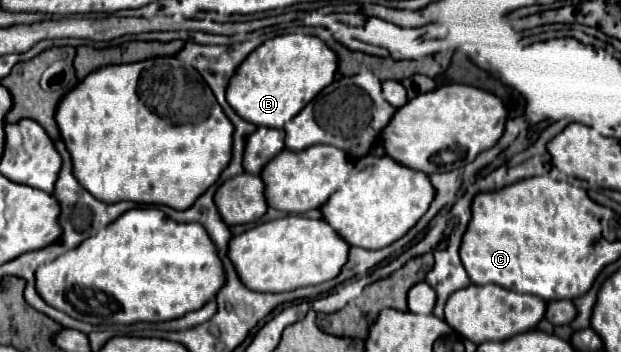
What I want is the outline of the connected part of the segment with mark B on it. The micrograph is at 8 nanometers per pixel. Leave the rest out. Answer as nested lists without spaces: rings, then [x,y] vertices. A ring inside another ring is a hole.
[[[279,35],[257,47],[231,77],[227,87],[227,103],[235,113],[257,127],[283,129],[323,87],[331,85],[339,59],[315,35]]]

